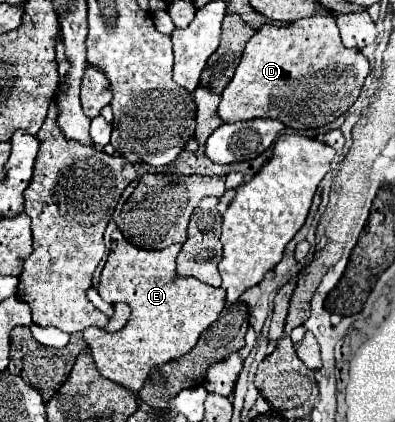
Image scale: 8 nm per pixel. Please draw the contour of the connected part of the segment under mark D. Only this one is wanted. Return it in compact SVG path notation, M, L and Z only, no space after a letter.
M307 16L287 26L265 24L247 42L237 72L223 90L219 116L223 122L275 118L299 132L321 128L353 106L369 72L369 60L343 46L333 16Z

